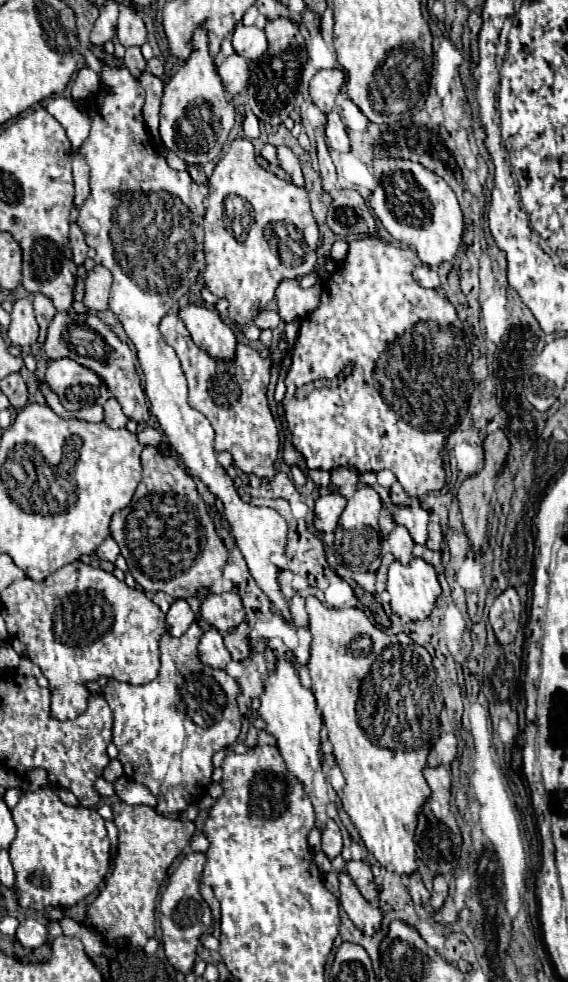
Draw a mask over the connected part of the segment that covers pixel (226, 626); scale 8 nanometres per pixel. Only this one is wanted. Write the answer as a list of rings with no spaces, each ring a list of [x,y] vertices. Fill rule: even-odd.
[[[236,591],[208,595],[202,601],[202,619],[220,633],[232,633],[238,625],[246,623],[246,611],[240,595]]]

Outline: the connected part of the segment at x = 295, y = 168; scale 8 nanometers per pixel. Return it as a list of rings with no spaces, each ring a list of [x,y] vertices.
[[[278,147],[278,159],[280,159],[280,167],[290,173],[292,183],[296,187],[304,187],[304,177],[302,177],[302,169],[300,169],[300,161],[298,157],[292,153],[292,149],[288,147]]]

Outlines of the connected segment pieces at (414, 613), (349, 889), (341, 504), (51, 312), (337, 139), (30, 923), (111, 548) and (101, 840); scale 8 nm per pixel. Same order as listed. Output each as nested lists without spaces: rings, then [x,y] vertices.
[[[412,559],[410,565],[394,561],[388,567],[386,585],[392,599],[392,611],[410,617],[412,621],[426,619],[442,593],[434,567],[422,559]]]
[[[340,873],[340,905],[348,913],[348,917],[354,921],[354,925],[364,933],[364,935],[374,935],[380,929],[384,911],[380,907],[374,907],[370,901],[362,897],[354,881],[350,879],[348,873]]]
[[[340,493],[322,495],[314,507],[314,515],[316,515],[314,527],[320,533],[332,533],[338,525],[338,519],[340,519],[344,507],[346,507],[346,499]]]
[[[36,293],[34,295],[34,311],[36,311],[36,321],[40,325],[40,337],[38,337],[38,341],[44,343],[46,329],[48,329],[50,321],[54,319],[56,309],[54,309],[54,305],[52,305],[52,301],[48,297],[44,297],[42,293]]]
[[[336,111],[328,113],[328,125],[326,125],[326,137],[328,137],[328,147],[340,153],[346,153],[350,149],[350,139],[346,135],[346,127]]]
[[[24,919],[24,921],[20,921],[16,937],[24,947],[36,949],[48,941],[48,929],[46,929],[46,925],[38,923],[36,919]]]
[[[108,537],[108,539],[104,539],[104,543],[96,549],[96,555],[100,557],[100,559],[106,559],[106,561],[116,561],[116,557],[120,555],[120,549],[118,549],[118,545],[116,545],[116,541],[112,539],[112,537]]]
[[[46,787],[46,789],[22,793],[18,805],[12,809],[12,817],[16,823],[16,839],[10,847],[10,859],[16,871],[18,901],[22,907],[32,907],[36,911],[48,905],[72,907],[98,889],[98,885],[104,881],[108,873],[110,843],[106,837],[104,819],[98,815],[96,809],[68,807],[56,797],[52,789]]]

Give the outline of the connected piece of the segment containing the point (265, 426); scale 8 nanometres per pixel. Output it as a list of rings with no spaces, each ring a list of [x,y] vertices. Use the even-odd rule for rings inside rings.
[[[172,313],[162,317],[158,329],[182,363],[184,375],[188,379],[190,405],[206,415],[216,431],[214,449],[228,451],[234,459],[234,467],[238,467],[240,471],[272,479],[276,475],[274,465],[280,439],[266,399],[266,389],[270,383],[270,359],[262,359],[260,353],[248,345],[238,345],[236,357],[230,363],[218,363],[210,359],[204,351],[200,351],[194,341],[190,341],[186,325],[182,325],[182,319],[174,317]]]

